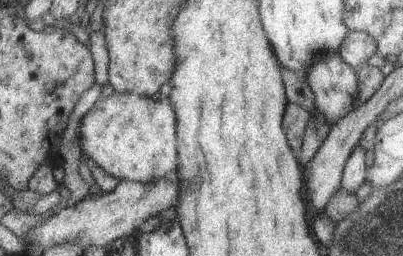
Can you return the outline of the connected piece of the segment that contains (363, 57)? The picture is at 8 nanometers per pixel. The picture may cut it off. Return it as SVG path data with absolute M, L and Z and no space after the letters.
M350 31L337 54L345 64L356 70L377 52L377 43L372 36L362 32Z

